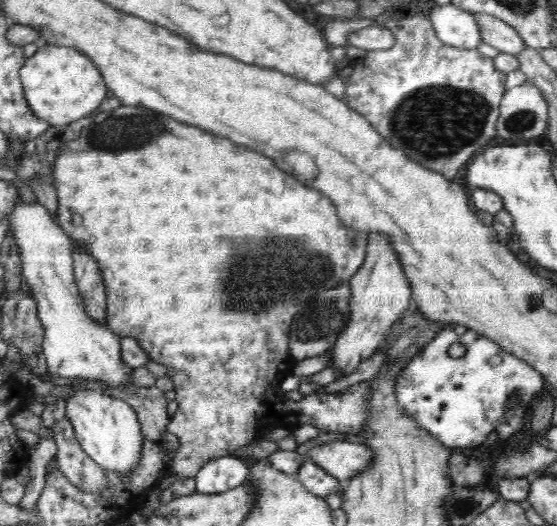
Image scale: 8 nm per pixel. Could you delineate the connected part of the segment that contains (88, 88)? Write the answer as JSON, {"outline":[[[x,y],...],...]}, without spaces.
{"outline":[[[41,45],[35,54],[26,58],[20,79],[33,114],[53,126],[71,124],[95,113],[108,90],[97,65],[82,52],[66,46]]]}

